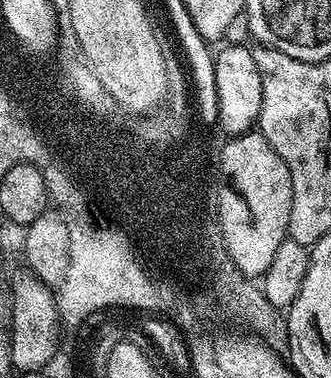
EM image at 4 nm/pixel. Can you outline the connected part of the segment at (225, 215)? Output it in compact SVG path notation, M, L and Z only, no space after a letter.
M258 131L235 136L227 144L224 164L227 185L218 198L218 226L224 236L225 250L242 276L257 273L263 278L278 247L289 240L290 171L286 163L282 163L282 155L278 155L278 151L274 151Z

